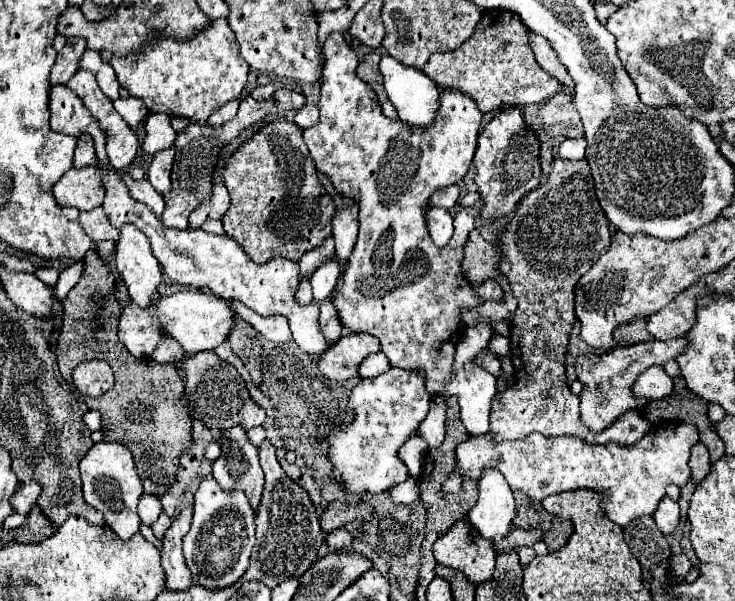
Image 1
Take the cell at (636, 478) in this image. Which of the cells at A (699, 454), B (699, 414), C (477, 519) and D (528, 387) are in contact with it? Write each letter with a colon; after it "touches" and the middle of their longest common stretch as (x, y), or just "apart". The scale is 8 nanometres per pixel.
A: touches (688, 460)
B: touches (684, 421)
C: touches (498, 471)
D: touches (569, 435)

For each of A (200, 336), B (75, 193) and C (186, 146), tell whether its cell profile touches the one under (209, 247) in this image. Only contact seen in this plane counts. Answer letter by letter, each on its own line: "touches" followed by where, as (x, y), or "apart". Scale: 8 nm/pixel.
A: touches (209, 292)
B: touches (103, 184)
C: touches (171, 227)

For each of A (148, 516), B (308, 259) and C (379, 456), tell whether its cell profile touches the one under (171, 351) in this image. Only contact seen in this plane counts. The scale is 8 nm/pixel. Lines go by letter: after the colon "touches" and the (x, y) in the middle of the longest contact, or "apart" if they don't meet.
A: apart
B: apart
C: apart

